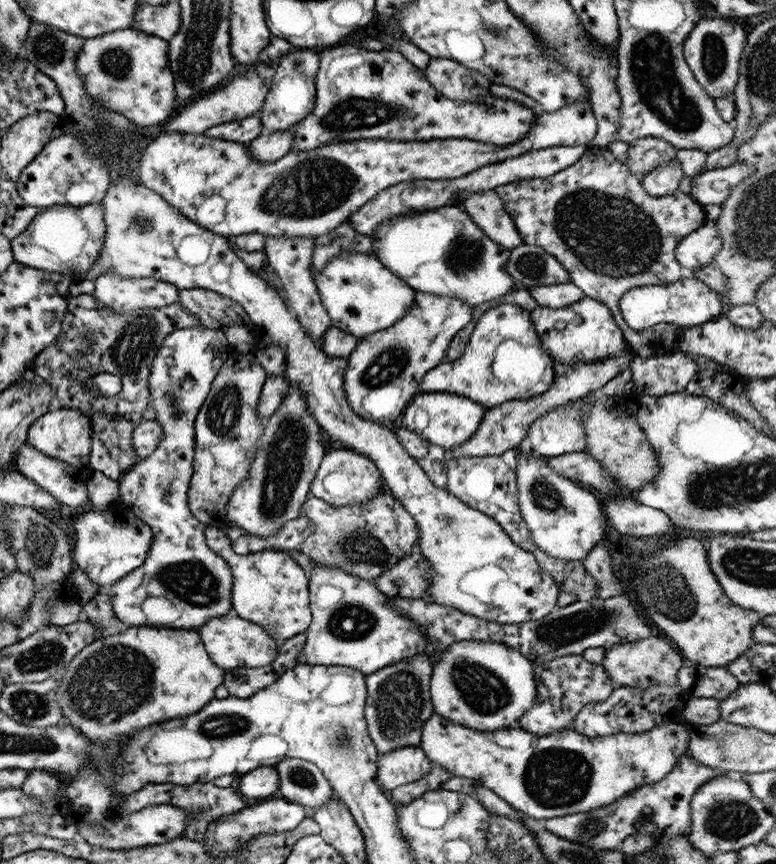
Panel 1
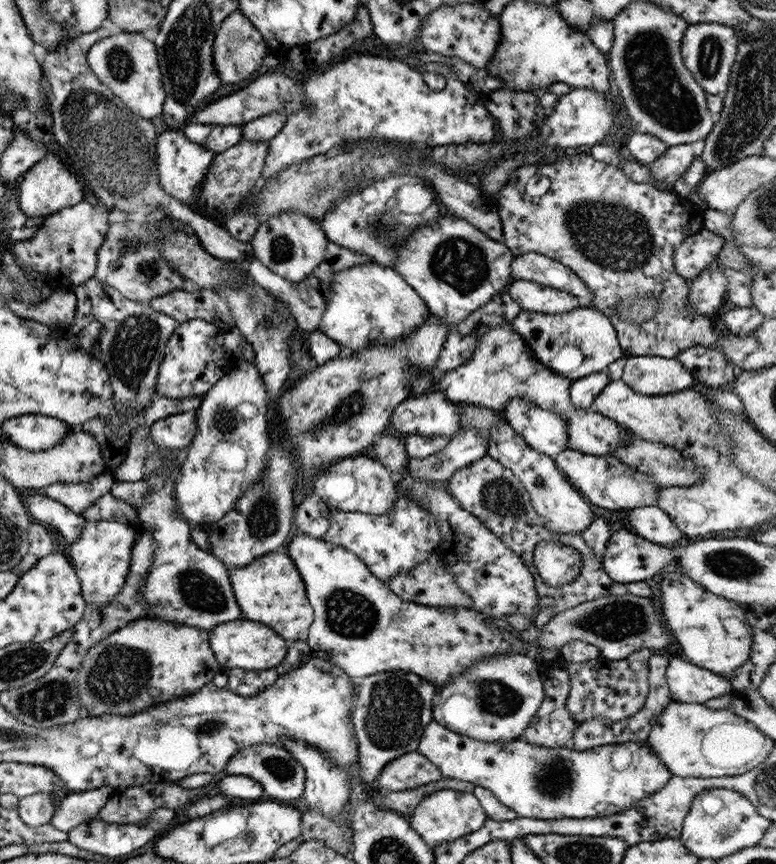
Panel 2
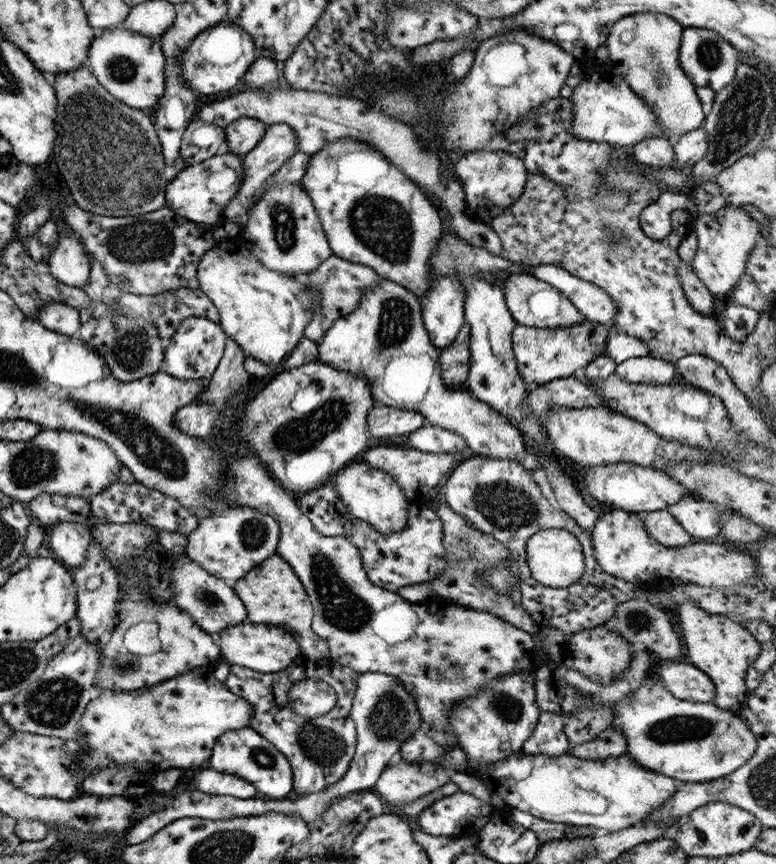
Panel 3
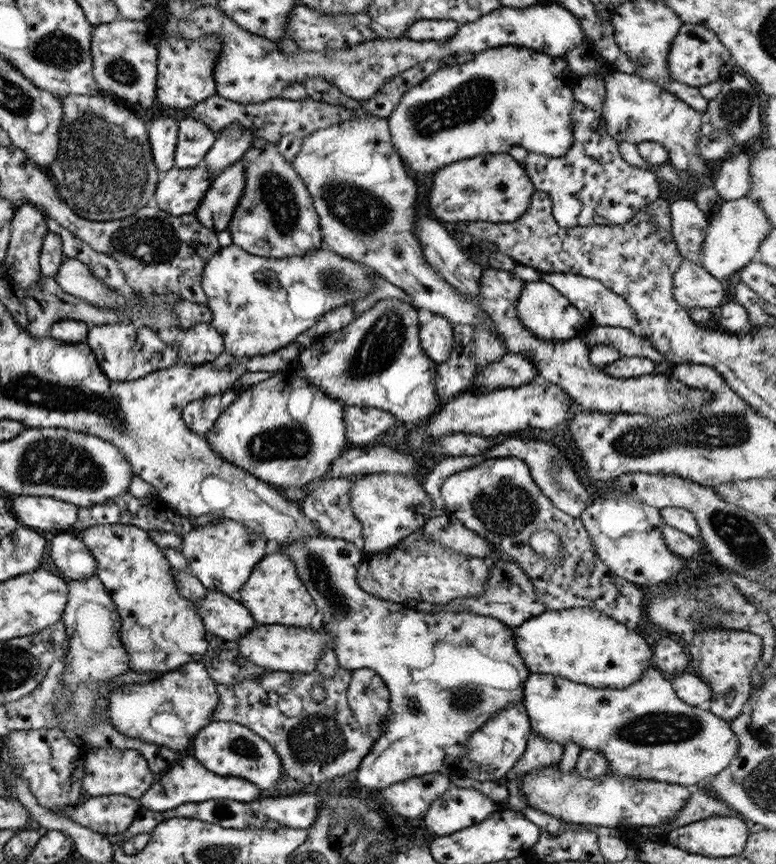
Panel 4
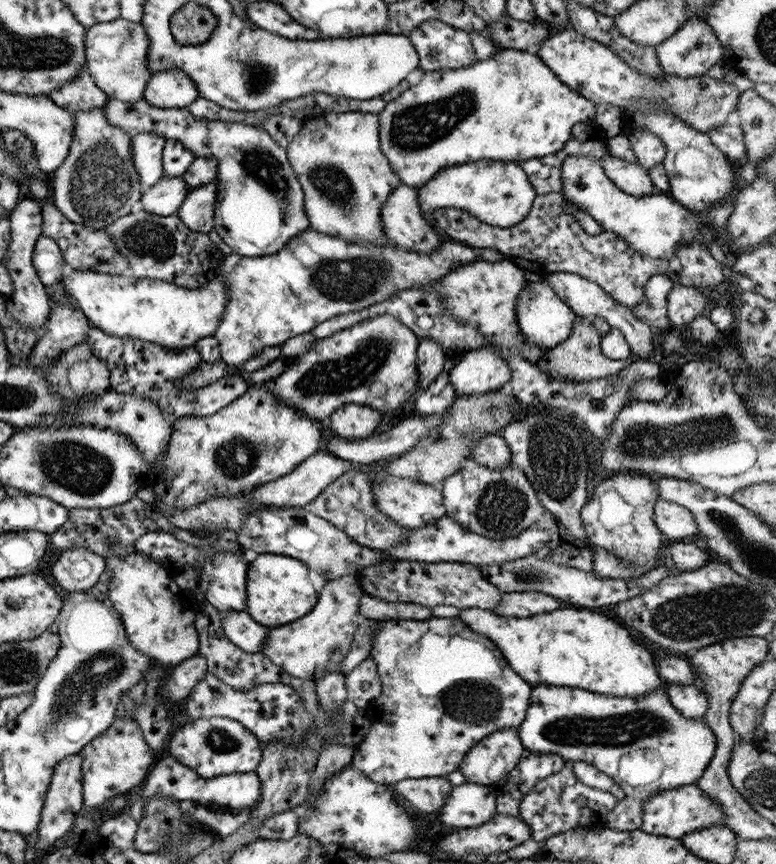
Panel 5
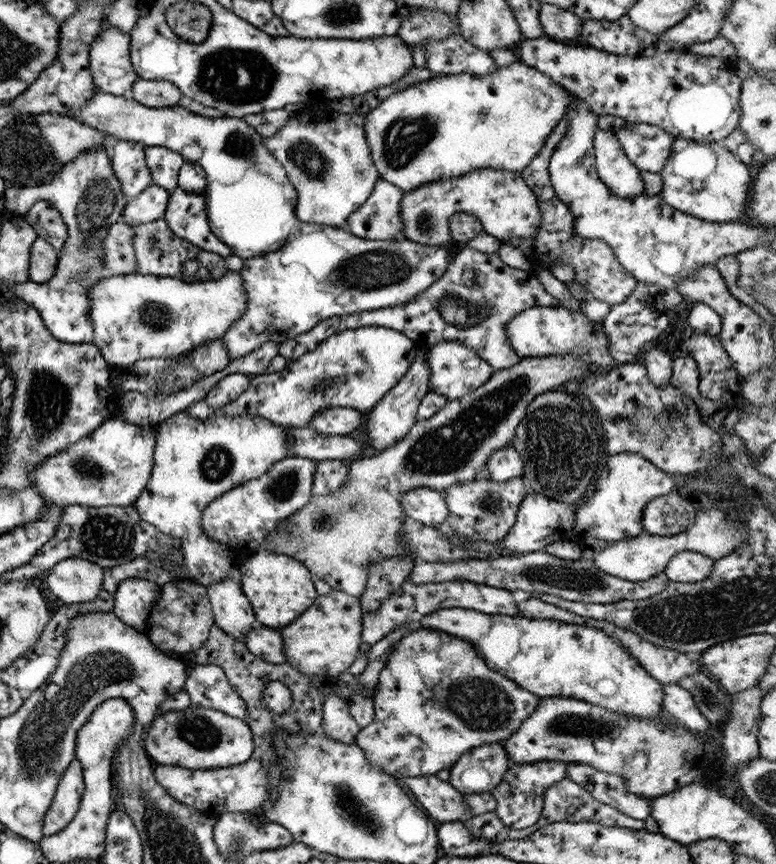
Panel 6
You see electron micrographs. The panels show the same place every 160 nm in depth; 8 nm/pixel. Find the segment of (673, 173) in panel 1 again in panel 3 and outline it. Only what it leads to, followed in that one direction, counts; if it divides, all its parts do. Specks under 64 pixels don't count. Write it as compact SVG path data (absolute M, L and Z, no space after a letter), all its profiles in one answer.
M702 127L686 132L673 140L672 147L675 153L674 166L681 168L696 163L705 156L708 147L706 132Z

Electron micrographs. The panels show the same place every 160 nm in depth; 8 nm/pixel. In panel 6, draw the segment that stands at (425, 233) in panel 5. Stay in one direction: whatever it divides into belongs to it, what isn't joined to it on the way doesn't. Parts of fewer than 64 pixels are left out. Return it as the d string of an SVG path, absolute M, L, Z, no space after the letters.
M377 179L367 202L345 219L348 231L367 240L401 240L402 222L398 211L404 192L386 180Z

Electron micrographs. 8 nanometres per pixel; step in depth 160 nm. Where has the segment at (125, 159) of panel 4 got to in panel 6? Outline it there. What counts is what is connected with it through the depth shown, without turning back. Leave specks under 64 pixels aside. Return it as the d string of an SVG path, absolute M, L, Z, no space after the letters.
M104 147L84 150L75 160L63 164L47 183L26 187L7 185L1 196L4 207L18 217L29 210L32 202L45 199L59 212L66 228L66 239L58 251L51 278L41 283L26 280L14 284L12 291L16 298L24 300L37 311L41 322L55 340L71 346L92 342L88 290L105 276L102 240L108 233L108 228L122 216L122 208L127 202L114 177Z

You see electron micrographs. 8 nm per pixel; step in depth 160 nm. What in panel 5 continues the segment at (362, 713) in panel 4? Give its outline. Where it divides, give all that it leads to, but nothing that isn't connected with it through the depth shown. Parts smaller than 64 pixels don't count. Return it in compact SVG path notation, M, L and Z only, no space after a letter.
M364 658L351 672L344 675L344 682L348 700L358 709L371 711L381 691L374 660Z

